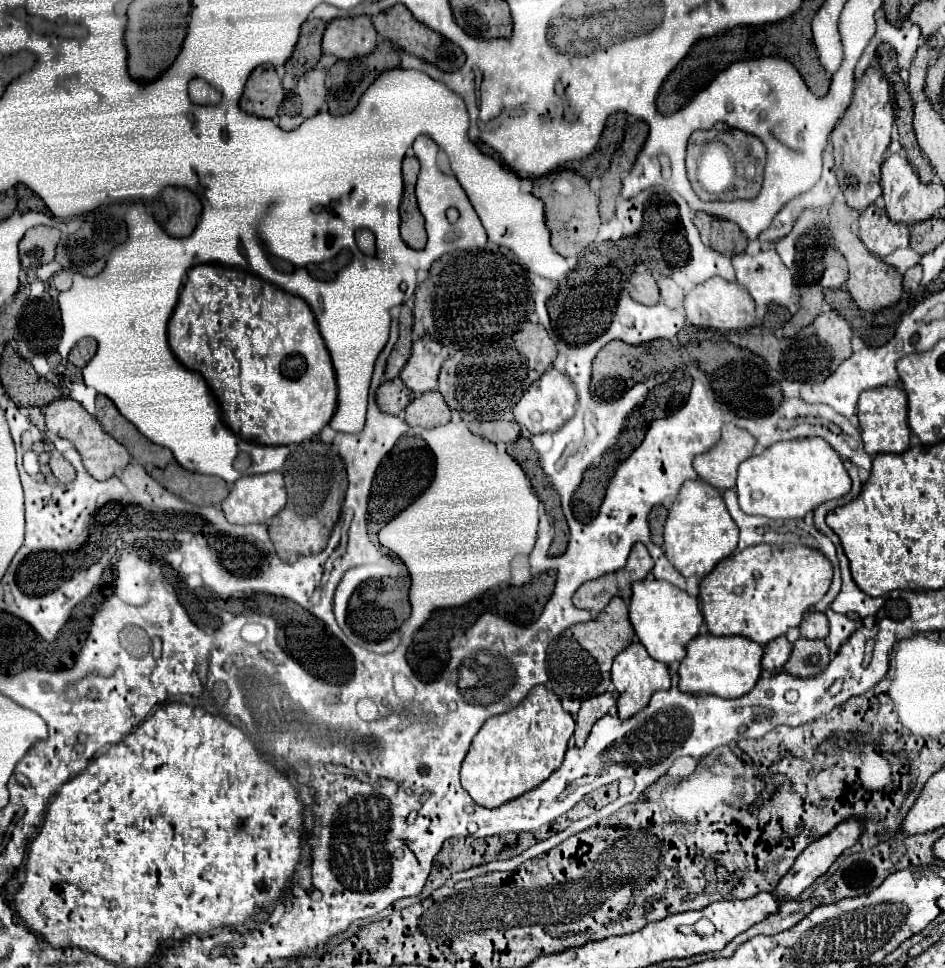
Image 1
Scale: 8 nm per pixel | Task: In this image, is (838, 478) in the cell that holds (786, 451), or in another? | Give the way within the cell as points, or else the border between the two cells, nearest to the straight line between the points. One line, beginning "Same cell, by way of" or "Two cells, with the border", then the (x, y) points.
Same cell, by way of (785, 452), (828, 476)

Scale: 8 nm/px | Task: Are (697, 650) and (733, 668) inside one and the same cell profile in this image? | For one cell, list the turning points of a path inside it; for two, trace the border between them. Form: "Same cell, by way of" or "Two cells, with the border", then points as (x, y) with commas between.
Same cell, by way of (718, 652)

